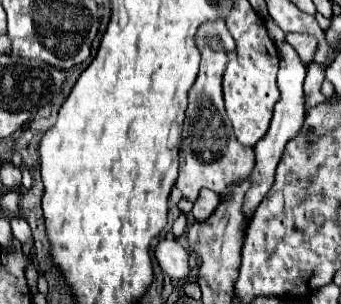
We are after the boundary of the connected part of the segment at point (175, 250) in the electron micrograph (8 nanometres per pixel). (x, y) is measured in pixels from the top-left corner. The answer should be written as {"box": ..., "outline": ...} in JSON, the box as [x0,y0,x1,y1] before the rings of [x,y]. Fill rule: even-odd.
{"box":[155,238,189,278],"outline":[[[175,238],[161,240],[155,246],[155,258],[161,270],[171,278],[185,278],[189,274],[189,254]]]}

